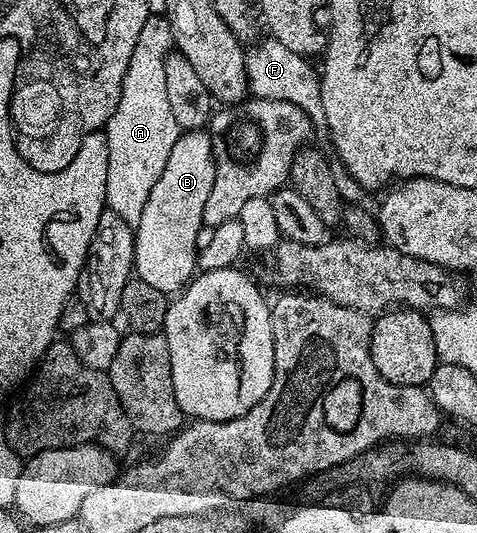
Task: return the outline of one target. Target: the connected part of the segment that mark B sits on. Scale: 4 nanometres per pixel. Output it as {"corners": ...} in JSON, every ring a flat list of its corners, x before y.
{"corners":[[184,131,174,143,170,151,170,159,166,159,166,167,162,175,158,175,158,183,150,190,146,199,146,207,142,207,142,215,134,223,136,242,134,243,134,273,142,283,150,283,150,287,158,287,158,291,176,295,184,286,197,276,198,252,195,247,199,228,204,223,204,204,210,195,210,187,214,187,216,178,216,156,212,153,212,134,208,131]]}

